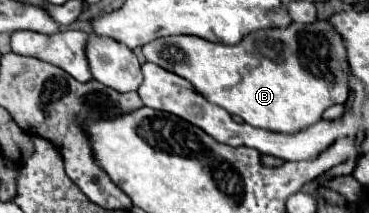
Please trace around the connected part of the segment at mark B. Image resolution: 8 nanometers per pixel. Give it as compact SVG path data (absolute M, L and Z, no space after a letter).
M316 21L312 25L290 23L284 29L254 31L246 35L236 45L218 45L194 35L174 35L160 37L142 47L146 61L160 65L162 69L174 71L176 75L188 79L210 103L224 107L230 115L242 117L248 125L278 131L296 133L316 121L330 105L344 105L348 99L344 65L348 61L342 37L330 27L328 21Z

